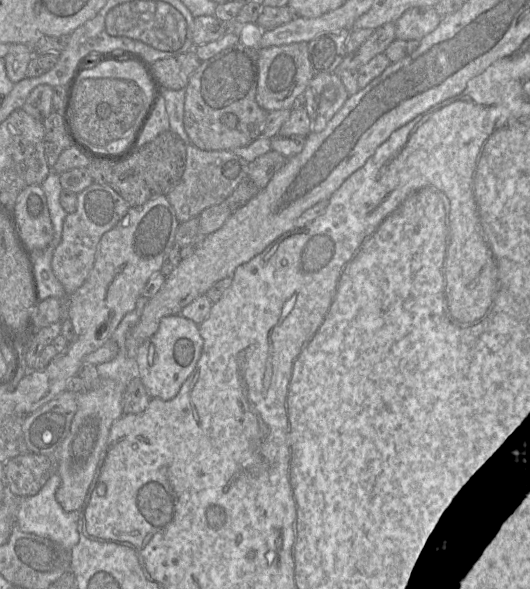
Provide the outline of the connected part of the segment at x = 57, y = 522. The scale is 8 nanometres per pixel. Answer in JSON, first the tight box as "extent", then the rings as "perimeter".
{"extent":[17,472,80,551],"perimeter":[[[55,472],[36,495],[19,498],[17,526],[22,532],[50,539],[66,550],[71,551],[80,539],[78,532],[80,510],[73,512],[64,511],[55,497],[60,484],[61,478]]]}

